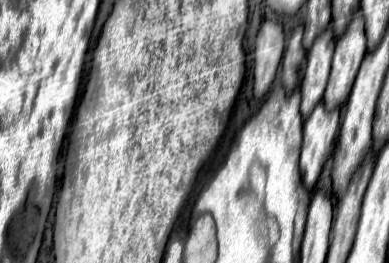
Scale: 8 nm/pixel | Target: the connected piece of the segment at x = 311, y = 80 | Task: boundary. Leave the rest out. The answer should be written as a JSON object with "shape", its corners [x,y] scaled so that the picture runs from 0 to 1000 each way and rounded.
{"shape":[[[846,99],[825,137],[815,137],[805,183],[789,205],[789,266],[784,266],[784,297],[774,312],[774,365],[779,365],[774,441],[779,449],[789,449],[830,373],[841,297],[846,297],[856,190],[861,190],[861,137]]]}

